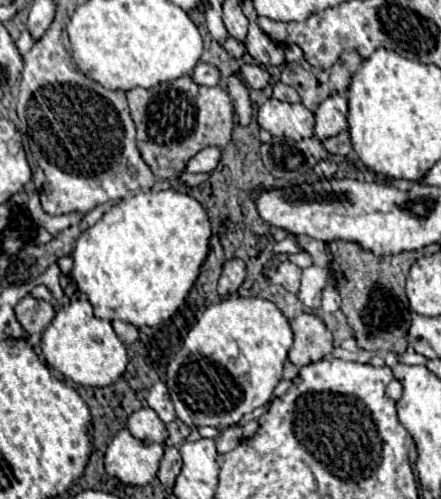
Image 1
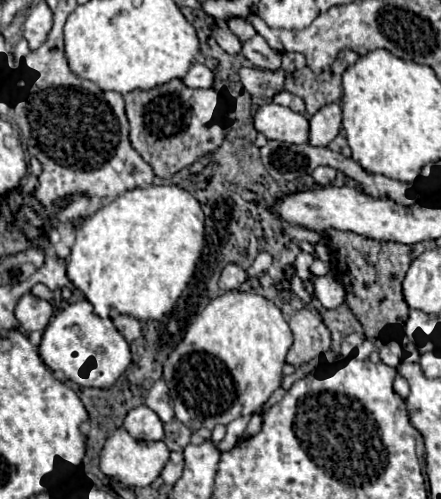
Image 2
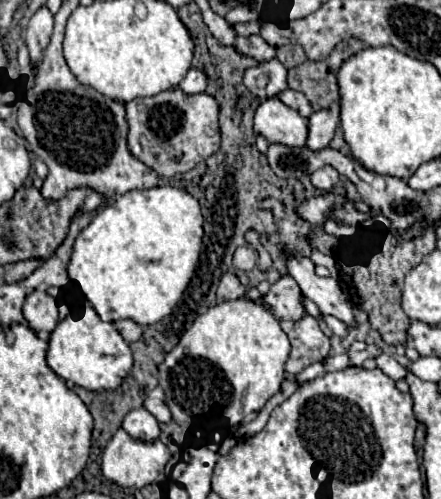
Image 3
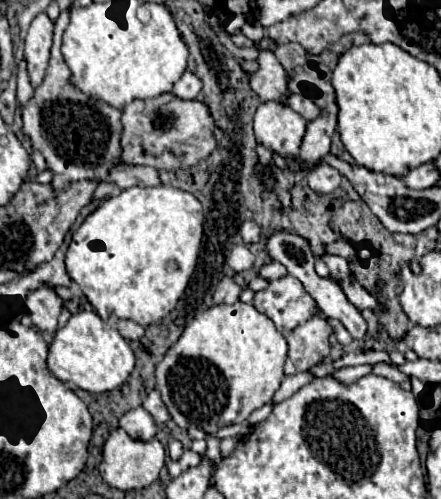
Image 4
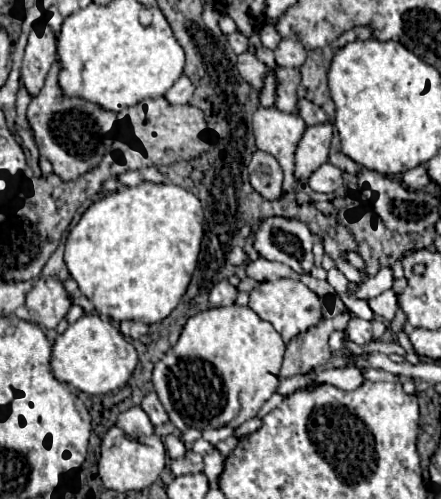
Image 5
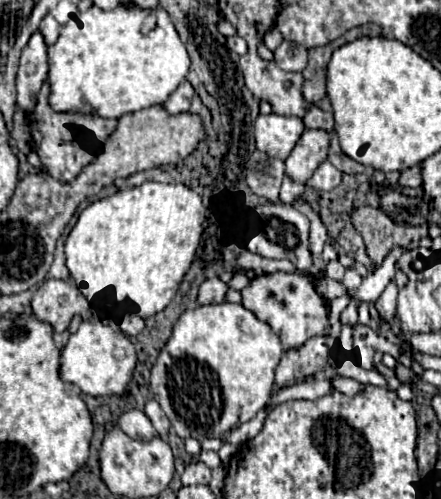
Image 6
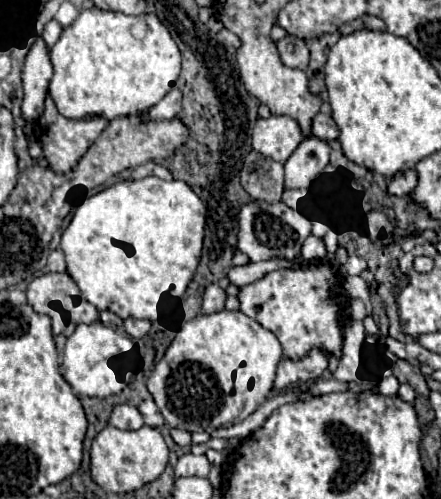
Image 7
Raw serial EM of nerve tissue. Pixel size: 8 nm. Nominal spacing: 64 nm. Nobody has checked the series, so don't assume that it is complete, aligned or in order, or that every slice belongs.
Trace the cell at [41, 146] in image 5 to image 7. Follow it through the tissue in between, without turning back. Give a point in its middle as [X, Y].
[63, 139]

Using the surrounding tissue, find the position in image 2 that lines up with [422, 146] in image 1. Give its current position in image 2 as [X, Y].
[421, 149]

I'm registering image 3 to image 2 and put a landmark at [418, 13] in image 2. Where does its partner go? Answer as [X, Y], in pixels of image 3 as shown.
[425, 12]

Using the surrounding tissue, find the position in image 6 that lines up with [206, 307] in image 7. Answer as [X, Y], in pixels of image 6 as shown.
[200, 301]

